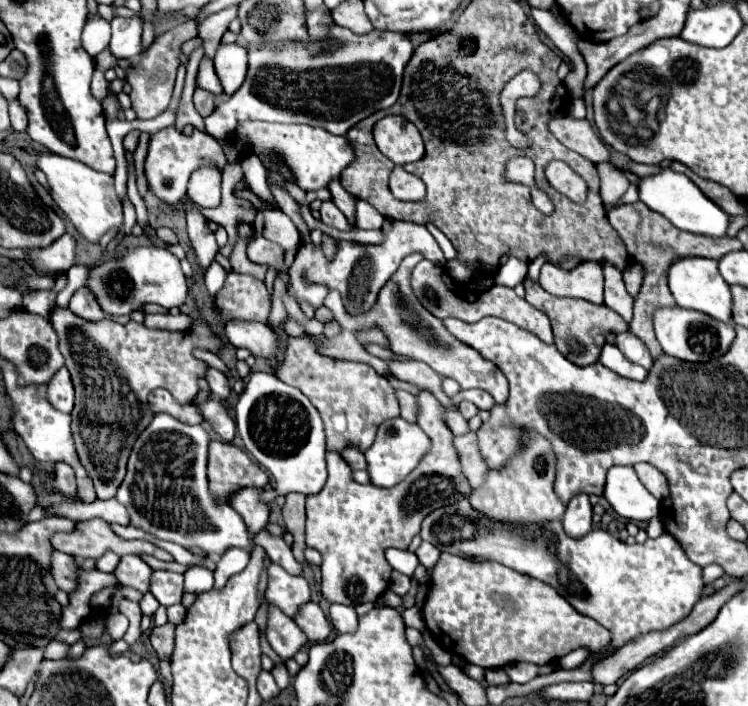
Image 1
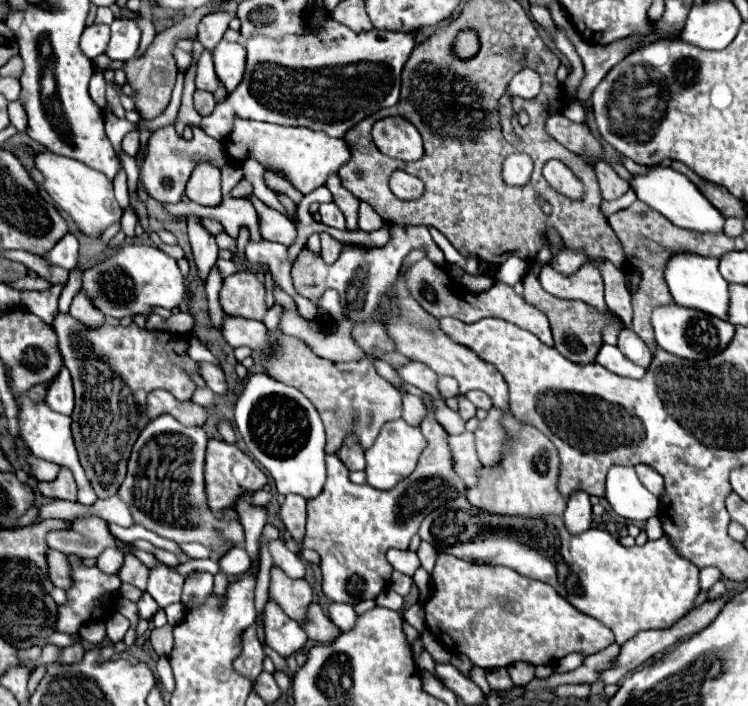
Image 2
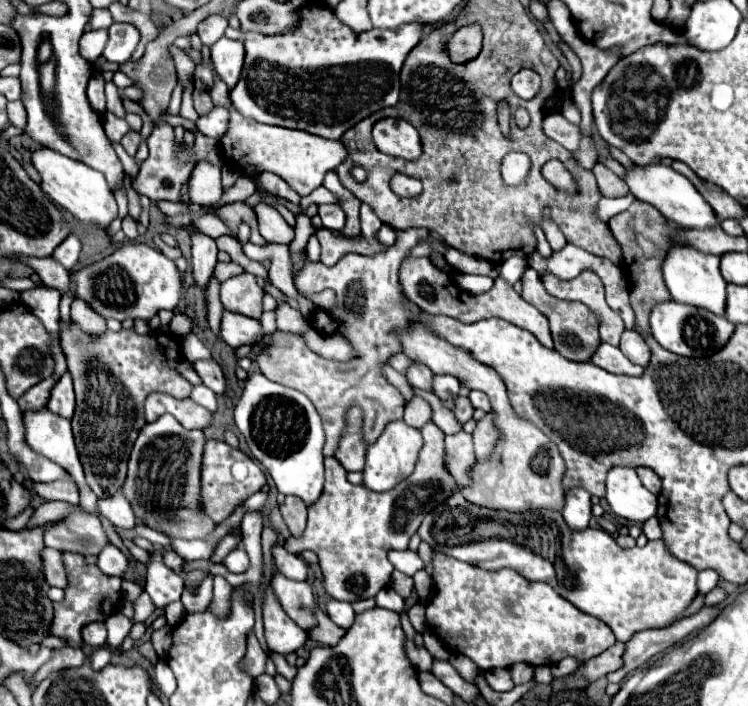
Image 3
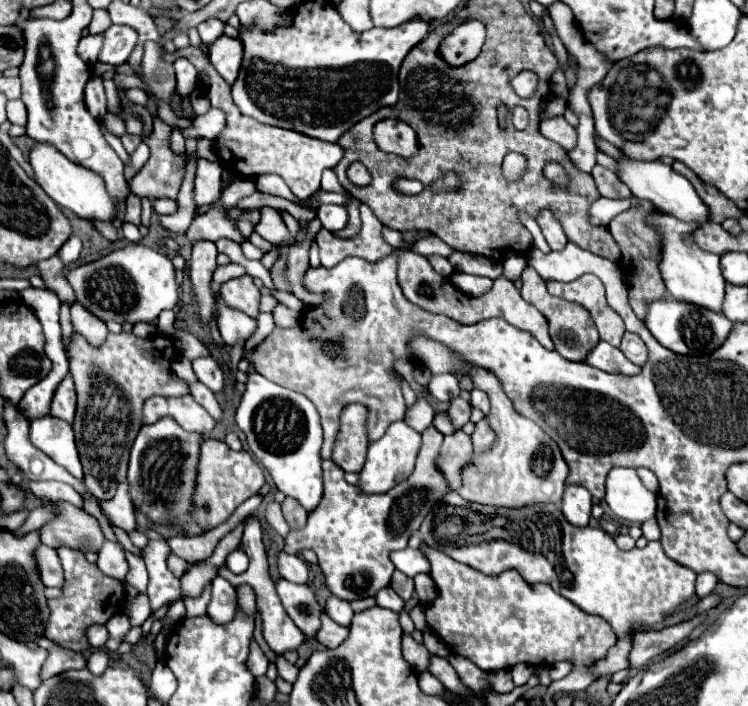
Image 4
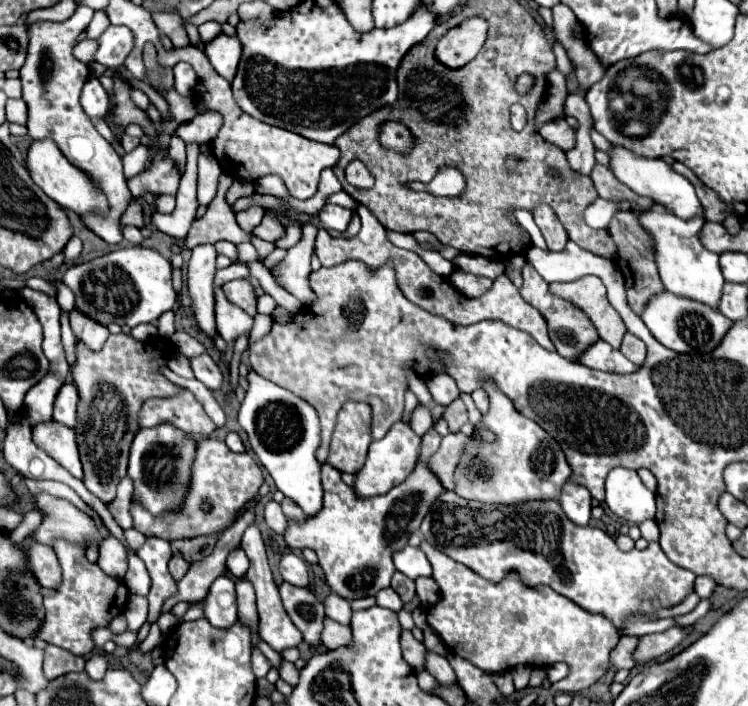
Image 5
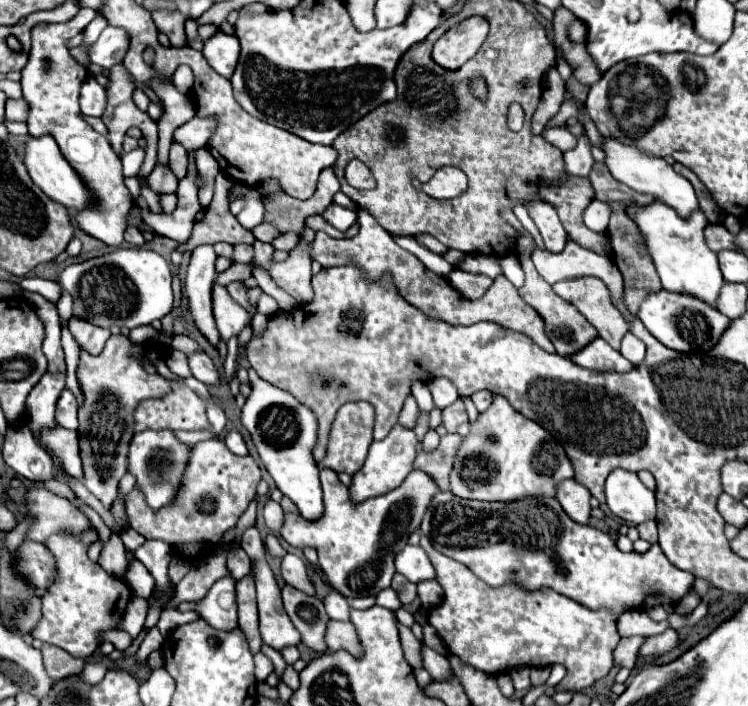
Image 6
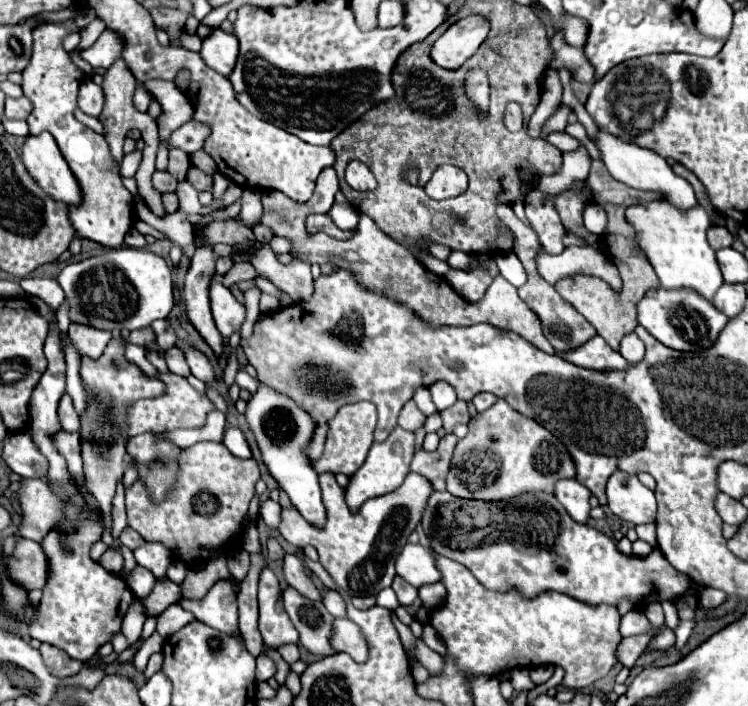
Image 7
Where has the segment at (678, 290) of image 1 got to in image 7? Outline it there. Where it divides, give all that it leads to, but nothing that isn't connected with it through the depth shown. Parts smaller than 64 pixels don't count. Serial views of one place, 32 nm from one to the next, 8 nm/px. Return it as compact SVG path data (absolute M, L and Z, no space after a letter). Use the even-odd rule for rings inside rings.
M654 200L628 206L626 218L634 226L638 244L646 252L664 288L692 288L712 302L712 296L716 296L718 288L724 284L724 278L716 254L706 242L710 218L702 206L696 206L690 212L680 212L666 200Z

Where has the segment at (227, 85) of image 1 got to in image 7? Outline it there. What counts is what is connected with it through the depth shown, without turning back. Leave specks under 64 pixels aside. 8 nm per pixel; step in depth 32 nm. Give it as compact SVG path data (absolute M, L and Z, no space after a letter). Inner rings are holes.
M214 28L212 34L202 40L200 56L218 74L230 76L238 58L238 40L234 34L226 34L222 28Z

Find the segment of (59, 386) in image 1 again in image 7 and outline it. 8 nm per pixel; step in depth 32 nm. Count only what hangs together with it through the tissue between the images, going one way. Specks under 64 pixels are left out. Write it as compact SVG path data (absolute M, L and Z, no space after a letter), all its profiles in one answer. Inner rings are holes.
M64 394L60 404L58 404L58 420L60 420L62 428L68 432L76 432L80 428L80 420L78 420L78 414L74 410L70 394Z

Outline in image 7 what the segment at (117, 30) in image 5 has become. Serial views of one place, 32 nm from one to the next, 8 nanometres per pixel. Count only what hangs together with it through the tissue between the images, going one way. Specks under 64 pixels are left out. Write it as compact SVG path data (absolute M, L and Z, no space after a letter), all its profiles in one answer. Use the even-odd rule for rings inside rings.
M106 28L96 40L96 44L82 52L82 58L96 68L108 70L118 58L122 58L122 50L124 50L124 38L120 38L118 32Z

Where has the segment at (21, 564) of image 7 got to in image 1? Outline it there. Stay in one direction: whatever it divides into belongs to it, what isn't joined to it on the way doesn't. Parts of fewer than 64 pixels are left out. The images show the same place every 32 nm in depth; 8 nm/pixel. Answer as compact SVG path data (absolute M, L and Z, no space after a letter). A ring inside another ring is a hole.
M54 552L52 554L52 574L54 580L58 584L60 590L64 592L74 592L76 584L78 584L78 570L80 566L76 564L76 560L64 552Z

